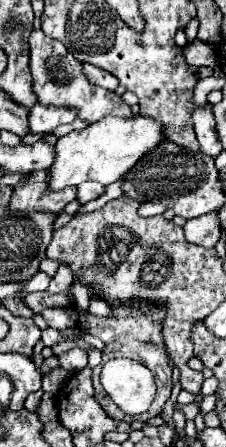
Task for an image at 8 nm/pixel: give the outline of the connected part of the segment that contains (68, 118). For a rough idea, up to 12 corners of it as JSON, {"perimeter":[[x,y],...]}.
{"perimeter":[[36,104],[28,114],[30,134],[46,134],[72,122],[76,110]]}

